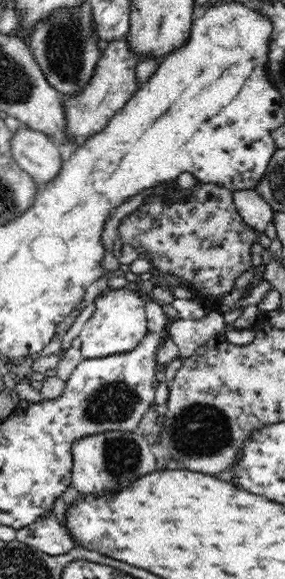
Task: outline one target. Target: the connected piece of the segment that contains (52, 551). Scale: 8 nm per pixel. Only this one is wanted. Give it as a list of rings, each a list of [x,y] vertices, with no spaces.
[[[49,512],[49,516],[45,516],[43,520],[37,520],[35,524],[19,528],[16,540],[49,556],[65,555],[77,546],[71,539],[70,533],[55,517],[54,512]]]

